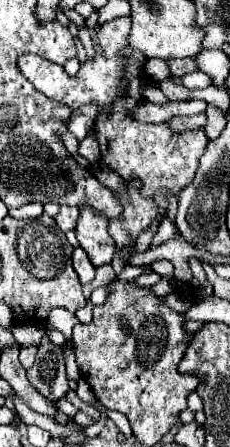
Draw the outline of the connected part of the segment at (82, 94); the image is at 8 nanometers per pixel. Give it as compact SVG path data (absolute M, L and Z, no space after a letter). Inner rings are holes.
M118 17L108 23L98 25L96 39L102 53L96 53L94 59L88 59L80 65L76 77L70 77L64 67L50 63L38 55L22 55L18 59L18 69L24 77L46 97L64 103L70 111L78 111L84 105L96 105L100 109L98 117L94 119L92 133L100 143L100 161L116 171L124 181L140 181L140 195L144 199L154 199L160 207L160 215L152 227L142 232L134 248L123 248L122 258L128 260L134 253L143 253L150 248L153 237L160 227L160 223L168 217L168 199L166 193L178 195L186 185L194 181L194 173L198 169L200 157L204 155L206 145L210 139L206 137L204 127L176 133L168 121L164 123L142 123L136 121L130 111L138 109L140 105L148 103L142 95L142 87L146 87L152 79L146 75L146 55L132 49L128 43L130 35L130 17ZM132 49L132 57L122 57L120 51Z

